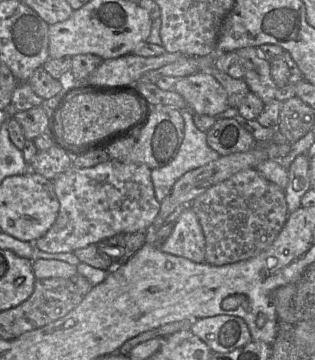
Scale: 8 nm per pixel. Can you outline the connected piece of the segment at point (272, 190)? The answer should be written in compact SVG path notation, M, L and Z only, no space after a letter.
M256 169L242 170L216 184L190 203L202 227L206 240L206 262L216 266L252 258L266 250L284 227L289 215L285 190L267 180Z

